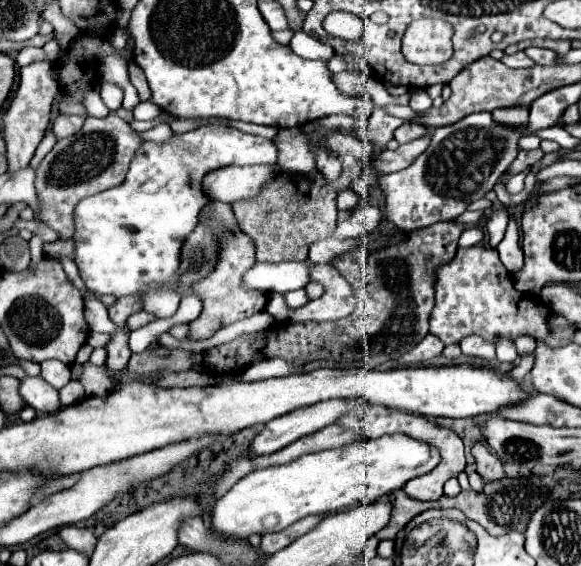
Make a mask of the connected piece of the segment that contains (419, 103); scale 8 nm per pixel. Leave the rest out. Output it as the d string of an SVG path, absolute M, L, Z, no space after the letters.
M425 89L413 91L411 101L409 101L409 107L411 107L413 111L425 111L427 107L431 107L431 99L429 99L429 95L425 93Z

